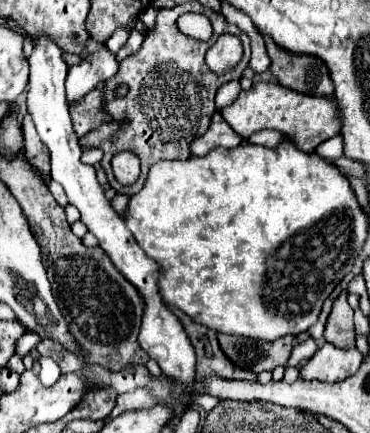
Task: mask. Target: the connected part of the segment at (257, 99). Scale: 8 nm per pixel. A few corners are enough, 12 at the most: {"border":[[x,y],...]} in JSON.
{"border":[[254,83],[220,111],[248,139],[290,135],[302,151],[340,135],[334,95]]}

